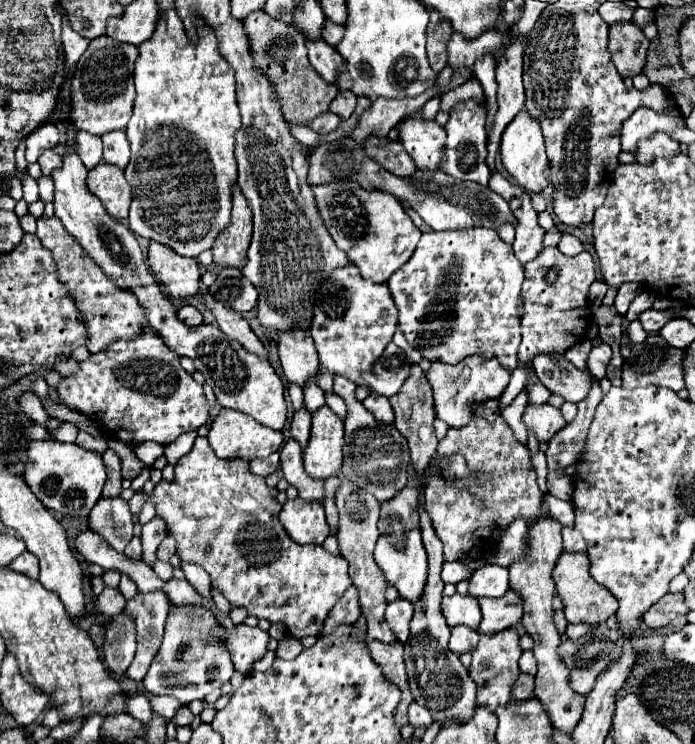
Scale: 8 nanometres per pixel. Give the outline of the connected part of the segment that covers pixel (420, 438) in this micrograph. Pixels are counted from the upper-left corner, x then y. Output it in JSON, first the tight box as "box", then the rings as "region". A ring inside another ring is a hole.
{"box":[391,365,437,477],"region":[[[419,365],[411,367],[411,375],[407,377],[405,385],[401,387],[401,393],[393,395],[391,399],[391,407],[395,411],[395,427],[397,431],[407,439],[409,443],[409,453],[411,453],[411,465],[413,465],[413,473],[423,477],[425,469],[431,463],[431,457],[437,449],[437,437],[435,437],[435,429],[433,429],[433,421],[435,421],[435,407],[433,407],[433,391],[429,381],[425,379],[425,373],[421,371]]]}

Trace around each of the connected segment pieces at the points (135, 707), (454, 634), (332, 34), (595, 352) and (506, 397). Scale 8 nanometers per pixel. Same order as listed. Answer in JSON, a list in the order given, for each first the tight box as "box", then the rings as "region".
[{"box":[125,693,151,723],"region":[[[133,693],[133,695],[127,695],[125,699],[125,705],[127,705],[127,713],[135,719],[139,719],[141,723],[147,723],[151,719],[151,705],[149,705],[149,699],[147,695],[143,693]]]},{"box":[449,627,479,655],"region":[[[457,627],[457,629],[451,629],[451,639],[449,639],[449,649],[457,655],[463,655],[463,653],[473,653],[477,649],[477,641],[479,641],[479,635],[477,631],[473,629],[465,629],[465,627]]]},{"box":[323,21,345,47],"region":[[[331,21],[325,23],[323,39],[325,39],[331,47],[337,47],[339,41],[343,39],[343,35],[345,35],[345,25],[337,25],[337,23],[331,23]]]},{"box":[587,343,611,379],"region":[[[597,343],[591,353],[589,353],[589,359],[587,359],[587,367],[589,371],[593,373],[595,379],[601,379],[605,377],[605,371],[607,371],[607,365],[611,361],[611,345],[607,343]]]},{"box":[499,367,533,411],"region":[[[517,367],[517,369],[511,373],[511,381],[509,381],[507,389],[503,391],[503,395],[499,397],[499,409],[501,409],[501,411],[505,411],[505,409],[509,407],[509,403],[525,389],[531,371],[533,371],[531,367]]]}]

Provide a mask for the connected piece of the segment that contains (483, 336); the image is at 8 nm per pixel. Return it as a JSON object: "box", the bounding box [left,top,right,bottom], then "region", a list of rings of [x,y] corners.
{"box":[387,227,523,371],"region":[[[469,227],[469,229],[457,229],[457,231],[425,231],[419,239],[419,245],[413,253],[413,257],[401,267],[397,269],[397,273],[393,273],[393,277],[389,277],[387,287],[391,291],[391,297],[399,309],[399,329],[403,331],[405,339],[409,341],[409,345],[413,347],[421,347],[421,355],[429,361],[441,361],[441,363],[457,363],[469,355],[479,355],[483,359],[497,359],[501,363],[503,369],[513,371],[519,365],[517,359],[517,347],[521,341],[521,329],[519,329],[519,317],[517,317],[517,301],[519,301],[519,293],[521,293],[521,283],[523,283],[523,265],[519,263],[519,259],[513,253],[513,247],[509,243],[505,243],[495,229],[487,229],[487,227]]]}

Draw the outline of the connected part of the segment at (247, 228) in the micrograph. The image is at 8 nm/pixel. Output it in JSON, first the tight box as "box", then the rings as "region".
{"box":[213,187,251,267],"region":[[[239,187],[233,189],[233,219],[229,229],[213,243],[213,263],[217,267],[237,267],[247,263],[247,249],[251,243],[251,209]]]}

